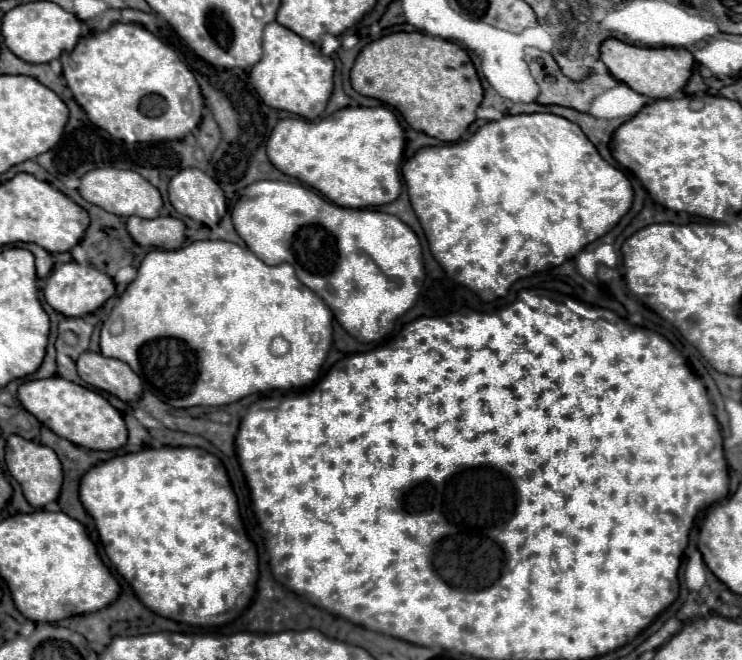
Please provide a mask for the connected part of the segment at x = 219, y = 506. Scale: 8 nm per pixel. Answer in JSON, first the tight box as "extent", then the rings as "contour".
{"extent":[80,447,258,625],"contour":[[[198,447],[142,449],[92,467],[80,483],[80,501],[94,519],[116,571],[154,613],[188,625],[224,625],[250,605],[258,581],[258,555],[238,515],[238,501],[216,455]]]}

